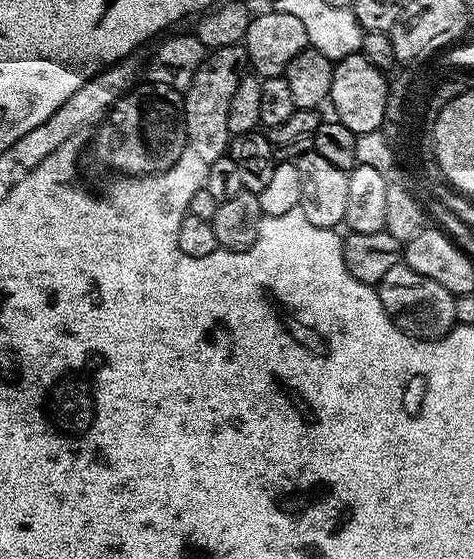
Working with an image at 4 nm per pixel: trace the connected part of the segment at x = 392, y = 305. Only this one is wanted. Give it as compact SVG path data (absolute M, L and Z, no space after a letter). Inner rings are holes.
M400 265L387 271L387 276L378 282L376 287L383 308L391 316L394 324L412 338L441 338L458 325L455 316L456 297L443 284L435 284L435 280L427 280L410 266Z

